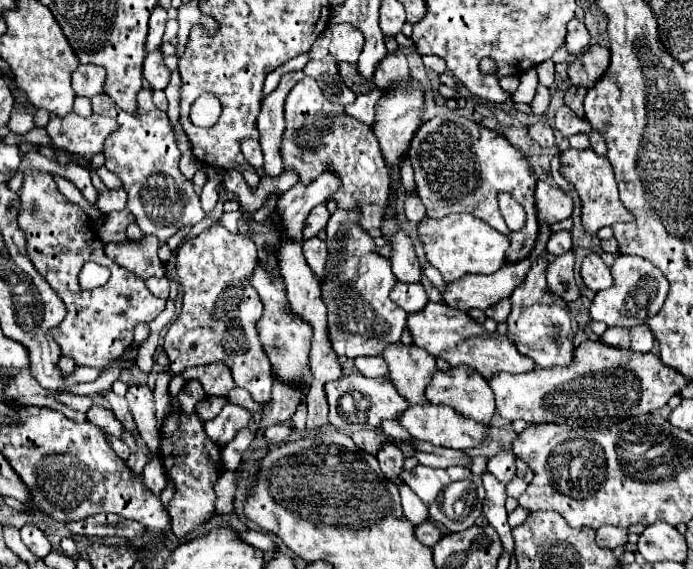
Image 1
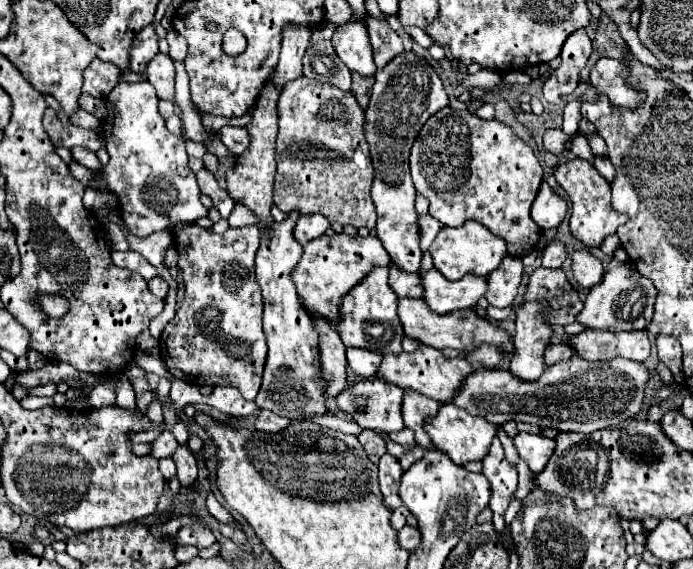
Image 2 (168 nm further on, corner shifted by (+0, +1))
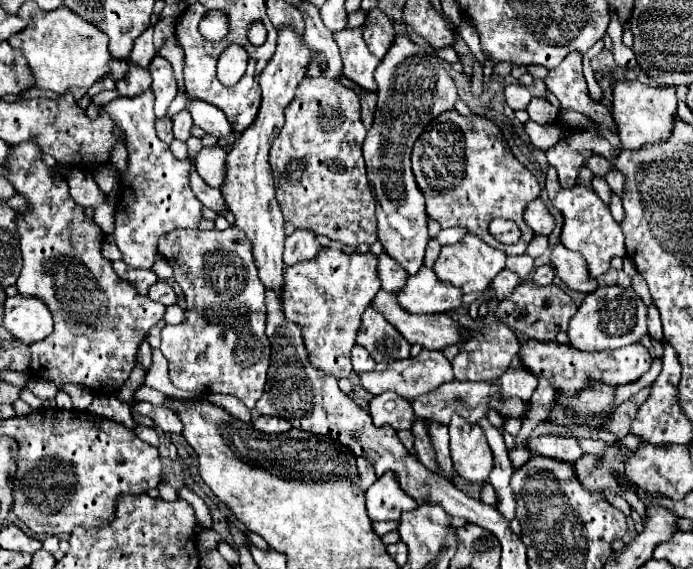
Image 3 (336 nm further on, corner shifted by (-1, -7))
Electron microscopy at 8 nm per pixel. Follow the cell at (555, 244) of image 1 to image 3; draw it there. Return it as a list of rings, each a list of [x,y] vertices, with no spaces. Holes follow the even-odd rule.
[[[540,266],[534,270],[534,282],[540,286],[548,286],[554,280],[554,268],[552,266]]]

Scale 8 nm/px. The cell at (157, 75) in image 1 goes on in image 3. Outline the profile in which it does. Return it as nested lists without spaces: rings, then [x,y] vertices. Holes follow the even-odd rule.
[[[156,54],[150,62],[150,74],[152,74],[152,92],[156,96],[154,110],[156,110],[156,116],[162,118],[162,116],[166,116],[170,102],[178,94],[174,70],[172,70],[172,64],[166,58]]]

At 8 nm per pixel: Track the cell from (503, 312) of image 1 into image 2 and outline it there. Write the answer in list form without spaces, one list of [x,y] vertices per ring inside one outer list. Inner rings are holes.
[[[507,254],[501,264],[487,274],[487,294],[491,306],[507,308],[513,304],[513,298],[517,296],[517,288],[521,284],[523,276],[523,262],[517,256]]]

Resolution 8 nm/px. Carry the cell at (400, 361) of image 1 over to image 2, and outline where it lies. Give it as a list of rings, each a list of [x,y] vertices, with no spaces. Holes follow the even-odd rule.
[[[405,392],[403,420],[405,420],[405,426],[415,432],[415,444],[419,444],[423,448],[429,448],[433,444],[423,426],[429,418],[435,416],[437,410],[439,410],[439,402],[427,398],[427,396],[419,396],[417,392]]]

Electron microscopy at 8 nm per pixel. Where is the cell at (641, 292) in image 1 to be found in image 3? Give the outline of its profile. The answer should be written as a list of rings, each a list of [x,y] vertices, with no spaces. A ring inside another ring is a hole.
[[[618,284],[598,286],[594,292],[590,292],[584,298],[576,316],[572,316],[570,320],[570,328],[568,328],[570,344],[584,352],[622,348],[628,344],[636,344],[642,340],[642,336],[648,334],[646,316],[648,316],[648,306],[642,302],[642,298],[632,288],[624,288]]]

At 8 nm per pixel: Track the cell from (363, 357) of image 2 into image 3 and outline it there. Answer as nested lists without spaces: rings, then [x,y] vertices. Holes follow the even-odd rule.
[[[354,346],[352,348],[352,366],[354,366],[356,374],[364,374],[364,372],[372,372],[372,368],[376,366],[376,362],[370,358],[370,354],[366,352],[366,348]]]

